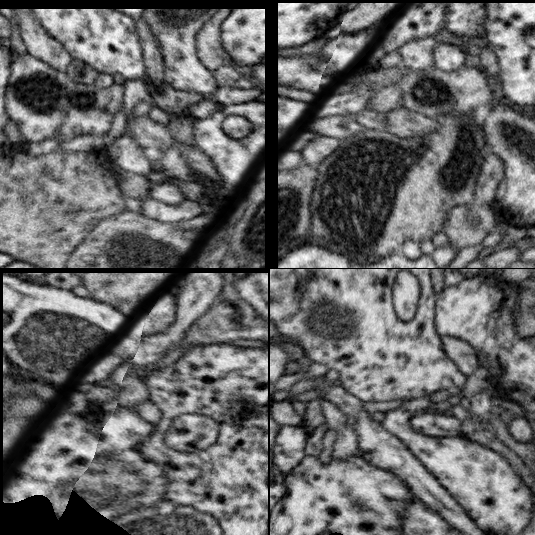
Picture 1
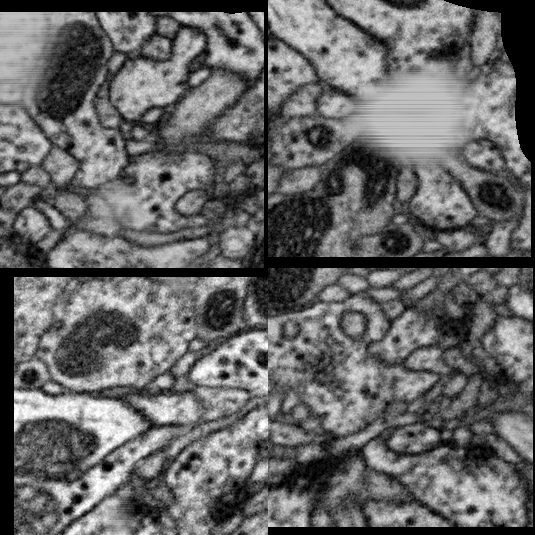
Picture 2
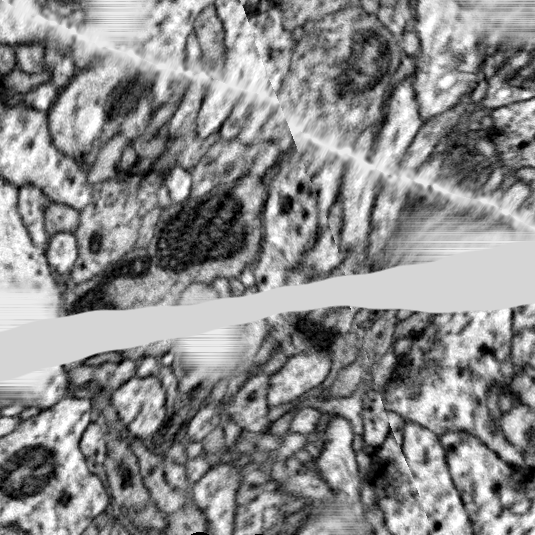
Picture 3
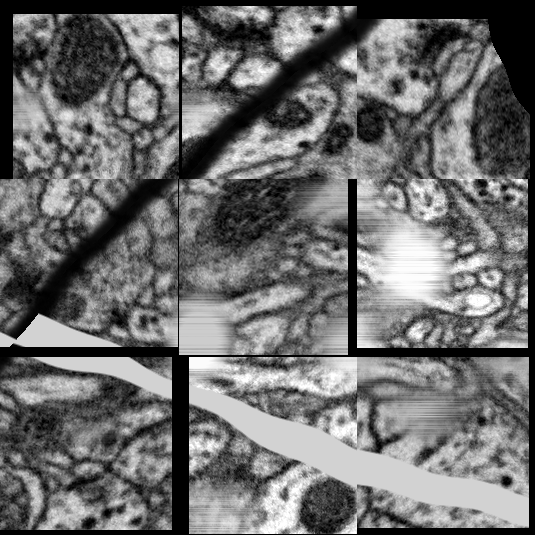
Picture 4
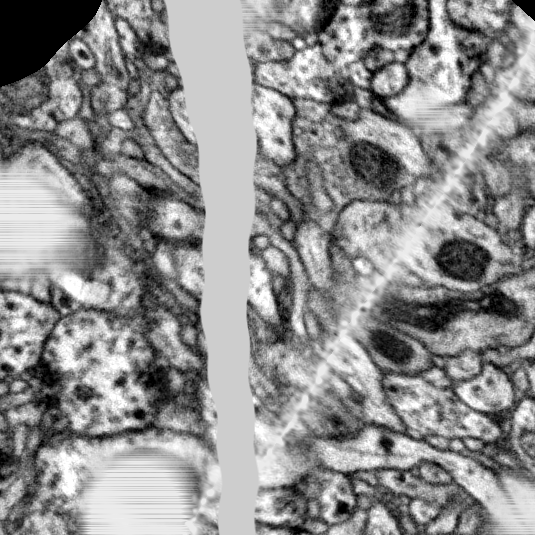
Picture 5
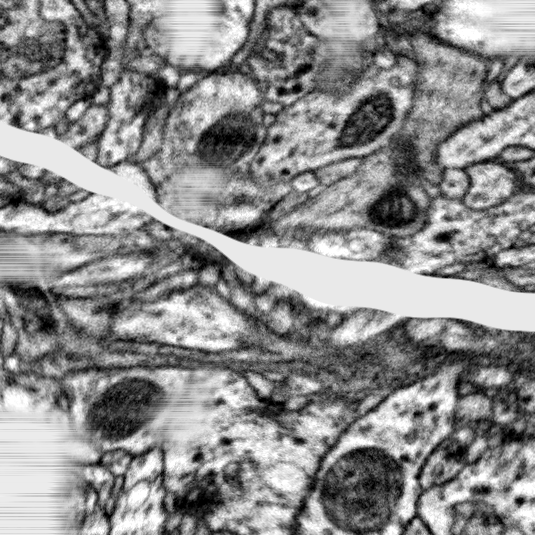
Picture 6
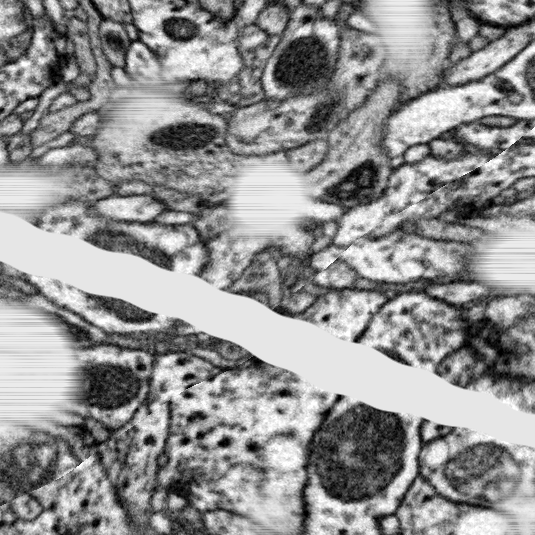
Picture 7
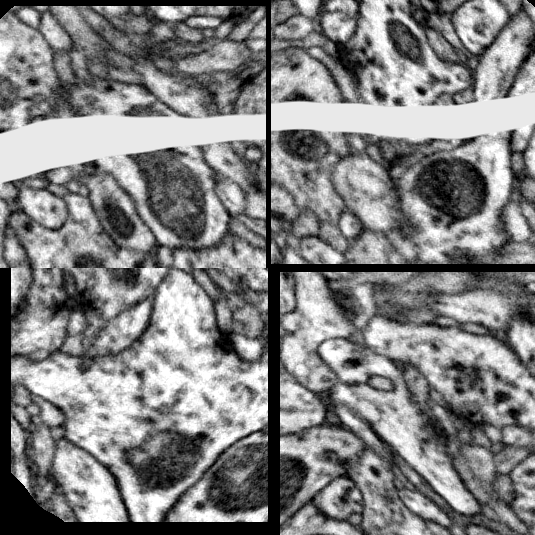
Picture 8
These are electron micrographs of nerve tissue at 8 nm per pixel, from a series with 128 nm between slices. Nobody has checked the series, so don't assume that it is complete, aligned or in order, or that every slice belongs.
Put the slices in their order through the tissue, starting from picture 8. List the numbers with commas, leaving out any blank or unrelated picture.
8, 7, 6, 5, 4, 3, 2, 1

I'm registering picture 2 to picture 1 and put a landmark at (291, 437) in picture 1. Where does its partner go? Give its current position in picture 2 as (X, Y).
(284, 504)

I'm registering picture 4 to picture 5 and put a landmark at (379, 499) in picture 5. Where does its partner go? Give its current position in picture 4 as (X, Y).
(447, 333)

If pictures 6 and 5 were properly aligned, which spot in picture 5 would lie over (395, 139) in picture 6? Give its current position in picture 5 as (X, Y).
(457, 295)

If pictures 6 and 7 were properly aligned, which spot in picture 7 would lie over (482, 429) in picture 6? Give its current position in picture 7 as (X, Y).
(489, 339)

